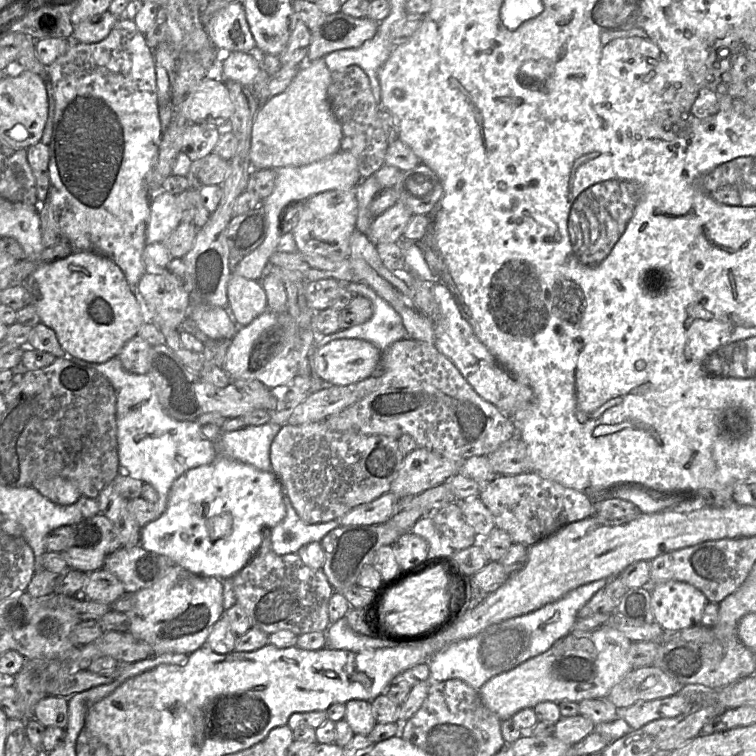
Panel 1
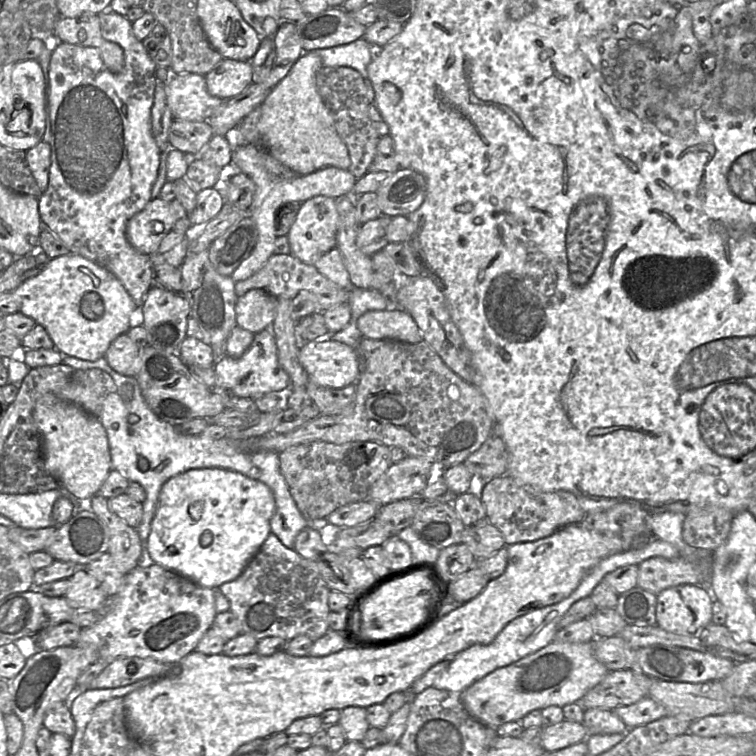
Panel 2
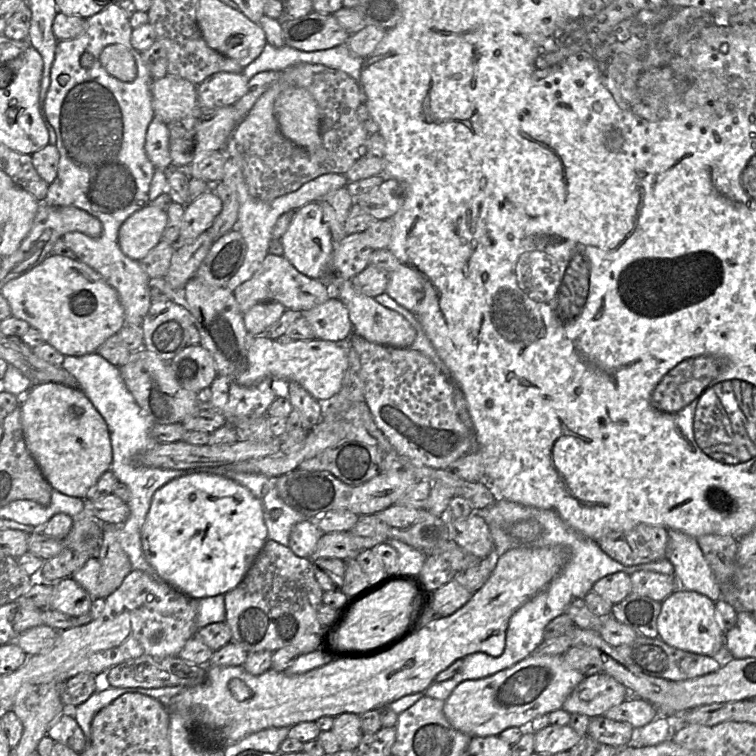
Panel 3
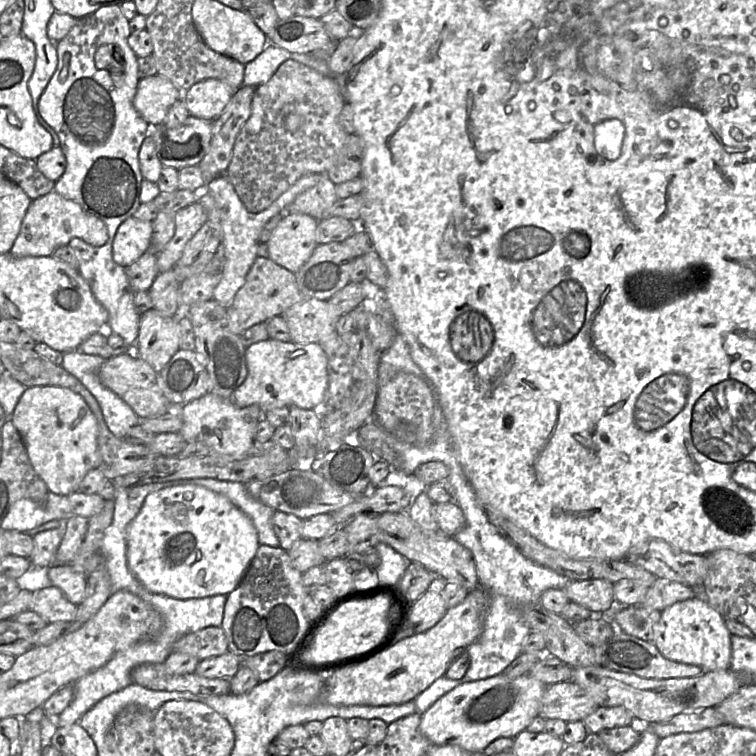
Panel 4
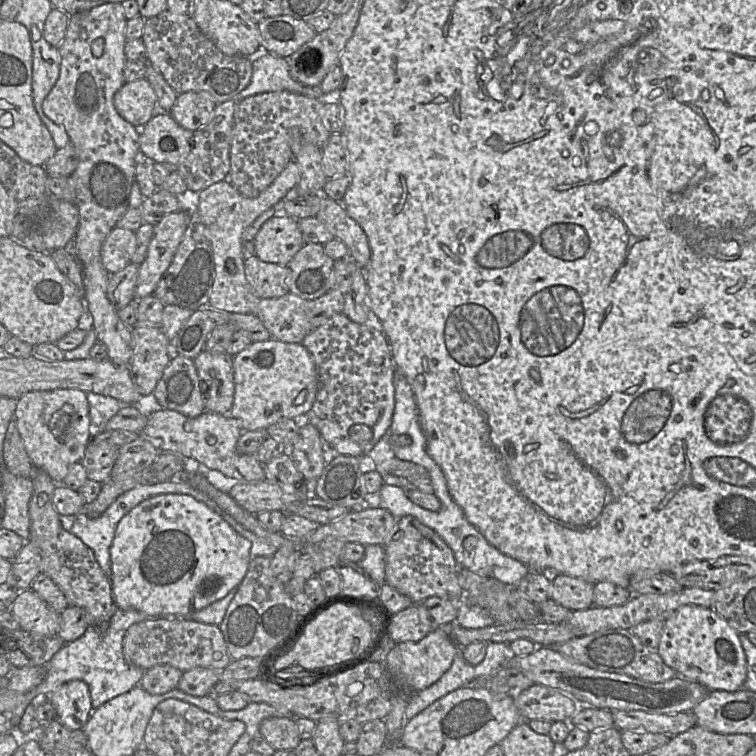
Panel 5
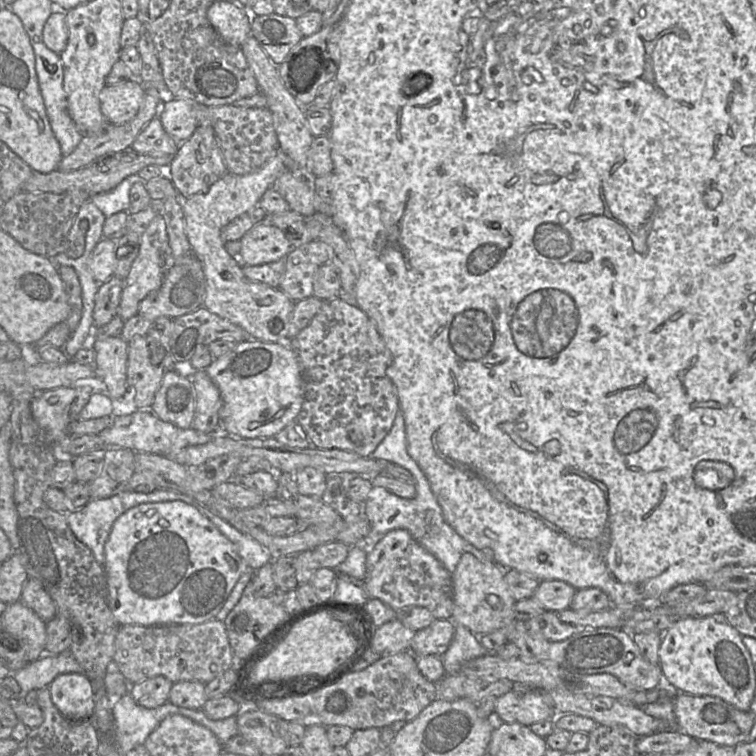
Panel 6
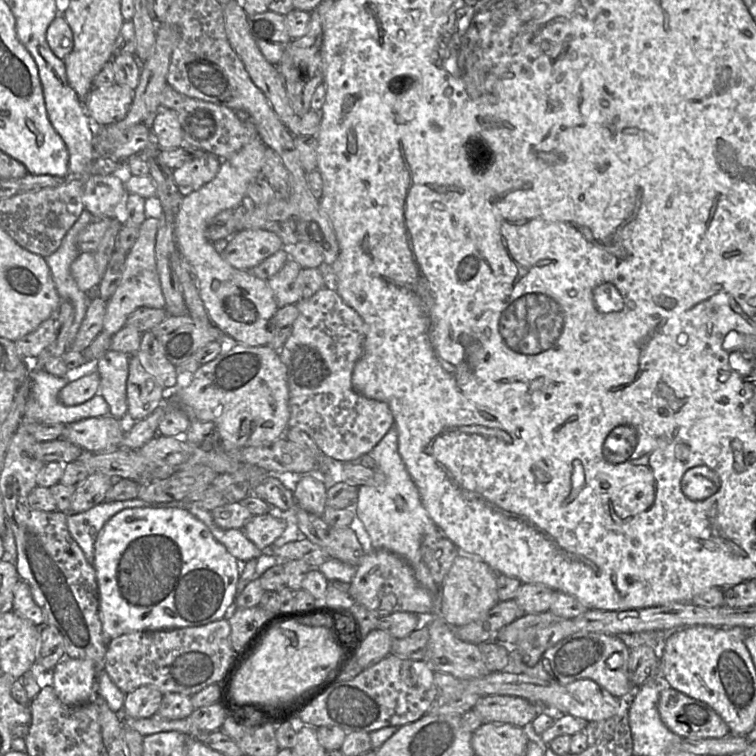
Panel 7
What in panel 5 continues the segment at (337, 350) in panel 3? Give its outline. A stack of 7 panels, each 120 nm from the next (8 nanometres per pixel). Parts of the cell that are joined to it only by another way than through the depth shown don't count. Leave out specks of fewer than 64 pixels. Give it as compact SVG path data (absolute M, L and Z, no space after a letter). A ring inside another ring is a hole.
M276 339L252 342L233 356L234 400L229 416L236 419L243 431L266 430L280 419L303 418L312 408L318 390L318 377L311 354L301 343Z

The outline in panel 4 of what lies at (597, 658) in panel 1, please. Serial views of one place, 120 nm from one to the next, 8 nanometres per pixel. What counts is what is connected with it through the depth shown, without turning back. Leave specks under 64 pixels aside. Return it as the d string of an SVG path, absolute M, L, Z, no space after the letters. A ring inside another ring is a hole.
M499 674L461 684L421 714L420 731L432 746L456 745L468 752L483 752L494 740L515 738L539 715L546 686L528 674L508 678Z

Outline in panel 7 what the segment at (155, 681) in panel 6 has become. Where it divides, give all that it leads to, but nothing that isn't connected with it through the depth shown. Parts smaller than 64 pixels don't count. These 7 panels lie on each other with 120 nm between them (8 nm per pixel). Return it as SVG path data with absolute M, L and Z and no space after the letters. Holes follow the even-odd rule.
M140 686L126 694L122 714L136 719L152 717L158 712L163 697L154 686Z

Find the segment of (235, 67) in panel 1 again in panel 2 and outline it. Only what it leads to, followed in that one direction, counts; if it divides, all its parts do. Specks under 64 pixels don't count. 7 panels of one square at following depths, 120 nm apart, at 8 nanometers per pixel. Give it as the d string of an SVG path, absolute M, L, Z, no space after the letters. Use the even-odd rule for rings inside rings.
M223 58L205 75L208 92L226 101L255 83L253 74L254 67L250 61Z

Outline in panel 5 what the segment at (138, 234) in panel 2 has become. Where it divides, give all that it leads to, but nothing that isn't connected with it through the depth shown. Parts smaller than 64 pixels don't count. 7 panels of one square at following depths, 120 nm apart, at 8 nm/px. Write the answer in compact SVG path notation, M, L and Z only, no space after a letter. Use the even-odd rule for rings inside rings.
M115 227L103 242L102 265L109 274L115 274L131 263L136 249L135 232Z

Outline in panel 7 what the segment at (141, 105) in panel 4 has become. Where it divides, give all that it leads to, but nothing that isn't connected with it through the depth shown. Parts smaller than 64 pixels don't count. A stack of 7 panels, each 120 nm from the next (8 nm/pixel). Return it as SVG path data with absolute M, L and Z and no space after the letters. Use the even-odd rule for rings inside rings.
M113 83L93 87L84 101L85 109L96 127L122 121L133 102L134 90Z

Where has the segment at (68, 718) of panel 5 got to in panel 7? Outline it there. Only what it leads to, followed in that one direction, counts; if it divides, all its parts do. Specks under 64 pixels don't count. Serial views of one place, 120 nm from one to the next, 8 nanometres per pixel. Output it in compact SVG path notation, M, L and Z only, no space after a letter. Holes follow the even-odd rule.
M63 658L49 673L47 681L66 705L83 704L95 697L96 671L90 659Z

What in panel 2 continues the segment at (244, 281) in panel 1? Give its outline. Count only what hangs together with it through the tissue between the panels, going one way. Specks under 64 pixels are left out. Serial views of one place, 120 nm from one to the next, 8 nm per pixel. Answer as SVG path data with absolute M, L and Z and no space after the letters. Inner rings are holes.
M262 289L247 291L236 300L237 325L253 334L271 328L277 313L277 303L277 298Z

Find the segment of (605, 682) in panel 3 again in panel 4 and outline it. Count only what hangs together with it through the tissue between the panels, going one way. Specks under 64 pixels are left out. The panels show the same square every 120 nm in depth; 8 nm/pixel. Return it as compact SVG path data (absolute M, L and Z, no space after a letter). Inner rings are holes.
M572 681L546 686L539 715L544 719L561 719L566 723L582 721L599 706Z

